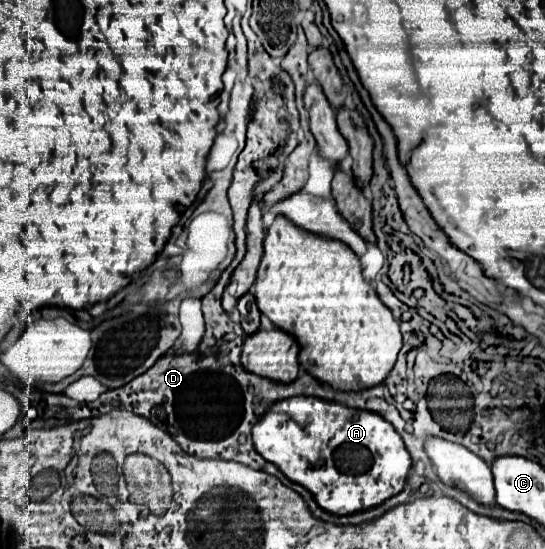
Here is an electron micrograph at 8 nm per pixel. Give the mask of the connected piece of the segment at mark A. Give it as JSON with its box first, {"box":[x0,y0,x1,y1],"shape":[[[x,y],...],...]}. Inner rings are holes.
{"box":[252,396,412,514],"shape":[[[292,396],[278,400],[262,414],[252,428],[252,442],[260,456],[274,462],[292,482],[308,488],[316,502],[330,514],[352,514],[382,504],[386,498],[398,494],[404,488],[412,460],[410,454],[394,430],[380,414],[370,410],[348,408],[338,402],[328,402],[316,396]]]}

